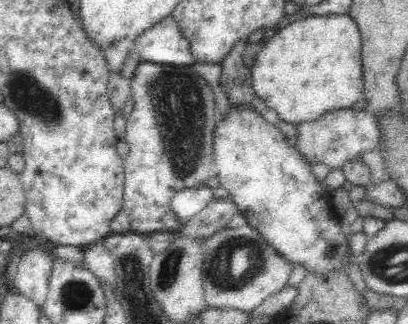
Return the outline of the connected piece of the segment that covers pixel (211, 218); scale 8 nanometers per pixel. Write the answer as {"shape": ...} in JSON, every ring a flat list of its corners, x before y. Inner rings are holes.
{"shape":[[213,198,204,210,195,214,177,233,188,239,213,236,229,227,230,220,238,212,237,206,228,199]]}

